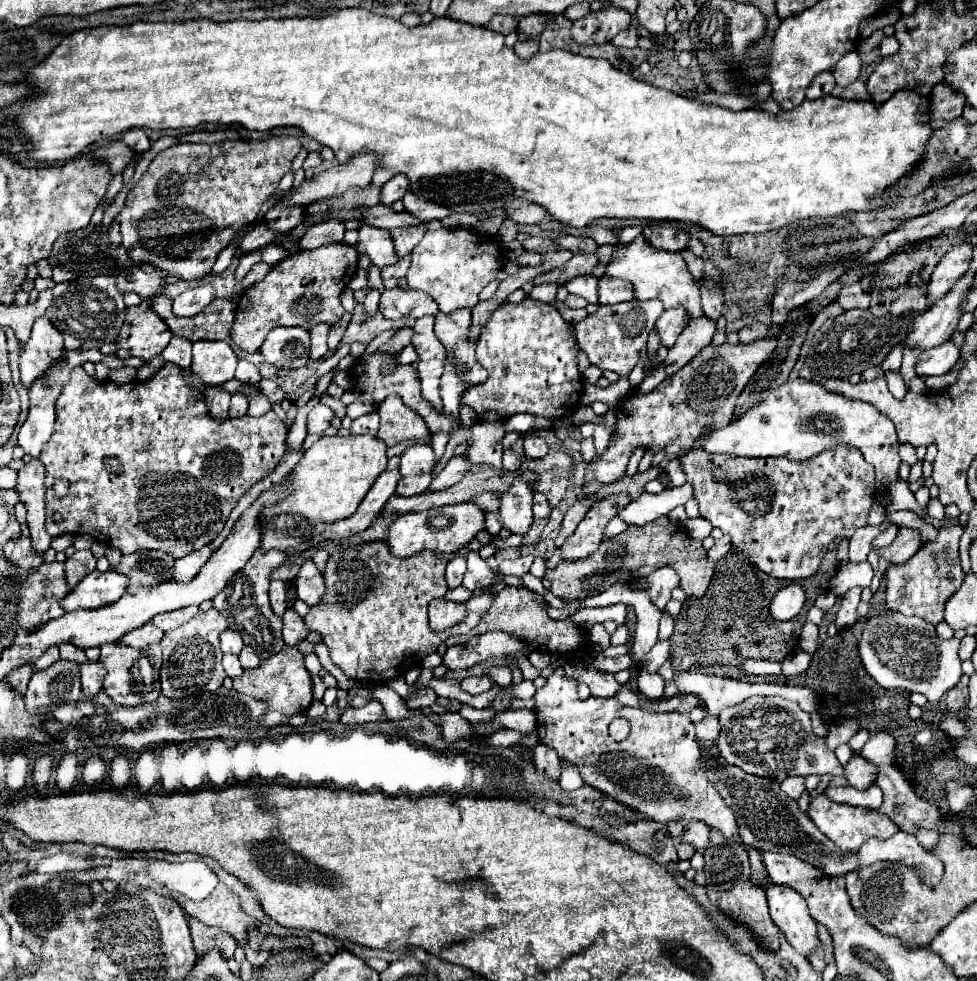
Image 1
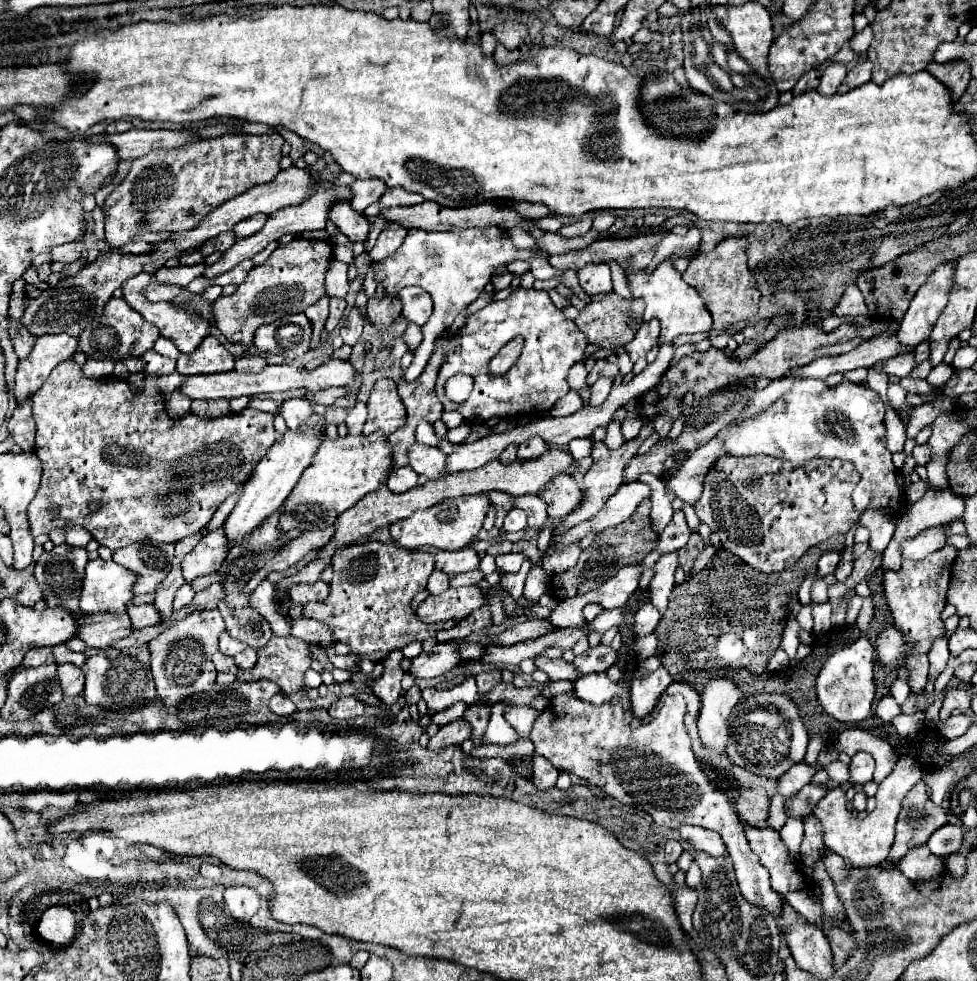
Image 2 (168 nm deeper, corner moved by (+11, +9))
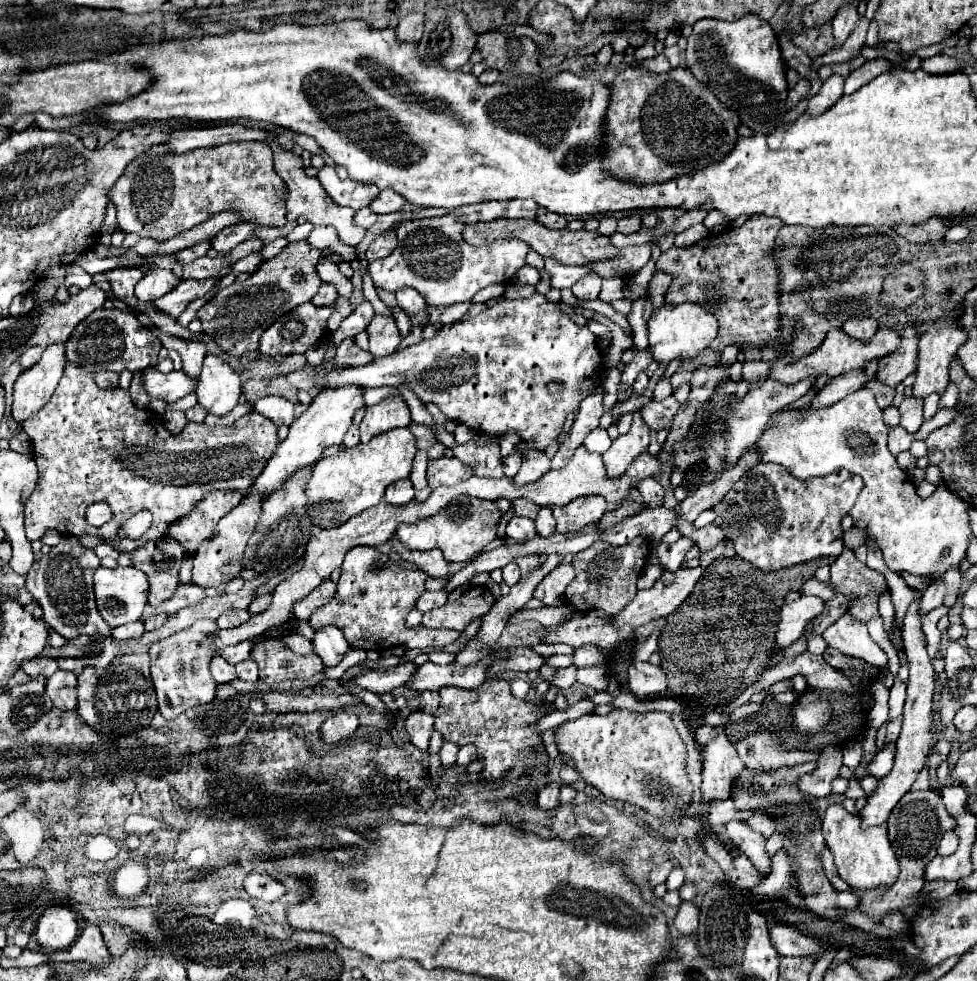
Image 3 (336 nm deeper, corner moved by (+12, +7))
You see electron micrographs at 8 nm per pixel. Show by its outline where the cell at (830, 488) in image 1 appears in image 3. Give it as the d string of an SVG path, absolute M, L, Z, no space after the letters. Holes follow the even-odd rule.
M755 464L751 466L723 496L721 502L717 502L711 512L715 514L713 526L719 526L725 534L725 538L733 544L735 554L743 558L745 562L753 564L755 568L761 568L763 572L781 570L799 562L807 562L819 556L839 556L843 552L843 528L841 520L849 514L853 508L857 494L863 488L863 480L857 474L851 474L849 470L835 470L829 476L823 478L811 478L811 480L799 480L791 476L783 466L779 464Z

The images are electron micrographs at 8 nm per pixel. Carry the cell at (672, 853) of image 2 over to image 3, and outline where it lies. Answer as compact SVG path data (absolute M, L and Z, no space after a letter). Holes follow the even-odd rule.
M665 860L663 864L655 866L655 868L653 868L653 872L649 874L649 880L651 880L651 886L657 886L657 884L665 882L671 870L673 870L673 862L671 862L671 860Z

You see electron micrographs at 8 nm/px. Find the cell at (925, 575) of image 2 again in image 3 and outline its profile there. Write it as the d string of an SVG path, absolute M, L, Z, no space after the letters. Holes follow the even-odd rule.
M913 588L915 600L909 604L907 614L903 618L903 626L901 626L901 634L903 634L903 650L907 654L909 660L909 682L907 682L907 698L905 698L905 710L903 710L903 730L897 738L897 752L895 752L895 766L893 770L881 780L877 792L873 796L867 798L865 808L861 810L861 818L863 818L863 828L869 826L877 826L883 824L889 816L889 812L893 810L893 806L901 800L901 796L905 792L911 790L911 784L915 782L919 770L925 764L925 756L929 754L929 746L931 746L931 716L933 716L933 708L931 708L931 696L933 696L933 688L935 688L935 678L933 678L933 664L931 658L927 654L927 642L925 642L925 634L923 634L923 614L919 612L921 608L921 596L923 592Z

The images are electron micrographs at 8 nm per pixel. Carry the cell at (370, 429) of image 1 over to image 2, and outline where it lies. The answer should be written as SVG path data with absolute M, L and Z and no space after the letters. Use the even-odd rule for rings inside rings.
M358 402L354 408L348 410L348 418L346 418L348 434L362 434L364 422L366 422L366 404Z

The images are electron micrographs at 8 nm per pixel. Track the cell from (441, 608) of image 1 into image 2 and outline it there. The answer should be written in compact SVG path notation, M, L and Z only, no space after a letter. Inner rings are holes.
M478 586L448 588L438 596L428 596L420 606L416 616L422 622L444 622L444 620L464 620L476 608L486 602L486 596Z

